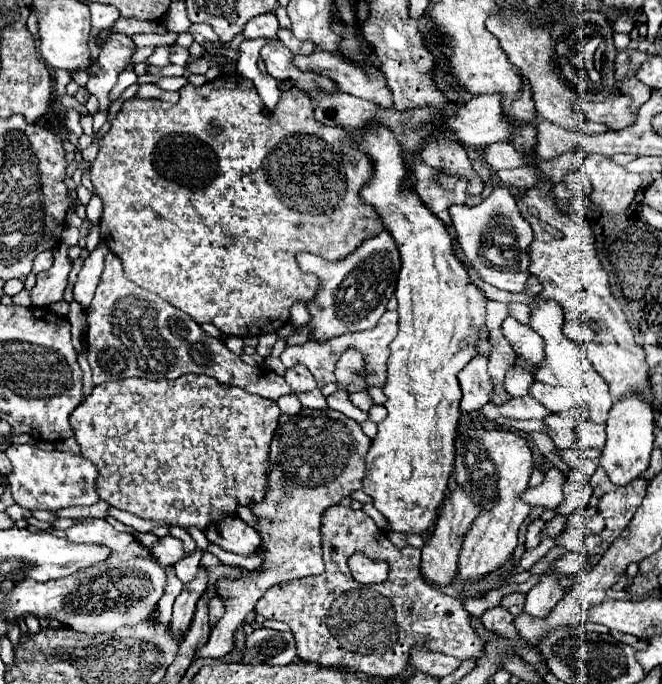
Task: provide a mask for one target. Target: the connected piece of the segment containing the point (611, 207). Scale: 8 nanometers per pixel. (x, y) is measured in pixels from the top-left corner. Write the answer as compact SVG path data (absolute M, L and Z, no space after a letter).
M587 153L583 161L583 171L593 185L593 191L589 195L591 201L595 201L601 209L609 213L621 213L635 199L641 187L641 175L617 165L611 159L612 156Z

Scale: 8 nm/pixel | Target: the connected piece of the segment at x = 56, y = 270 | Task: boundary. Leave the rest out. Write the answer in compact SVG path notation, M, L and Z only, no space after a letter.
M59 243L53 249L53 267L37 275L37 285L31 289L33 305L35 307L47 307L55 301L63 299L63 293L67 289L67 277L71 271L71 259L67 257L69 247L65 243Z

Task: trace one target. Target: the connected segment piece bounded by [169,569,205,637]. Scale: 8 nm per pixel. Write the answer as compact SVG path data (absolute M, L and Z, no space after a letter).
M199 569L197 577L187 583L183 587L183 591L179 593L179 597L175 599L175 605L173 605L173 617L171 617L171 629L175 637L179 637L181 633L187 631L191 619L193 619L193 613L195 613L195 603L201 595L201 591L205 591L205 569Z

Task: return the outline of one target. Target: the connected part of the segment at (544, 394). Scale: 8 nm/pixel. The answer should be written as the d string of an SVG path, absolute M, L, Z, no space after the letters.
M535 381L527 395L533 397L535 401L539 401L551 413L561 413L561 411L575 407L575 401L571 399L571 395L565 387L553 387L553 385L545 385L545 383Z

